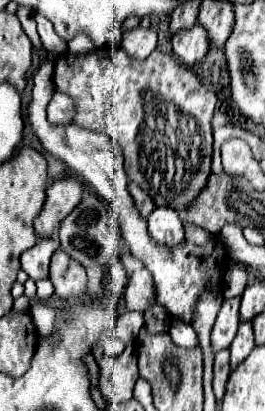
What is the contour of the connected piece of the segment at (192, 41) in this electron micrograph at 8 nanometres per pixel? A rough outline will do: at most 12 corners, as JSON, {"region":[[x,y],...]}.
{"region":[[197,24],[171,38],[173,54],[195,66],[209,50],[207,34]]}

